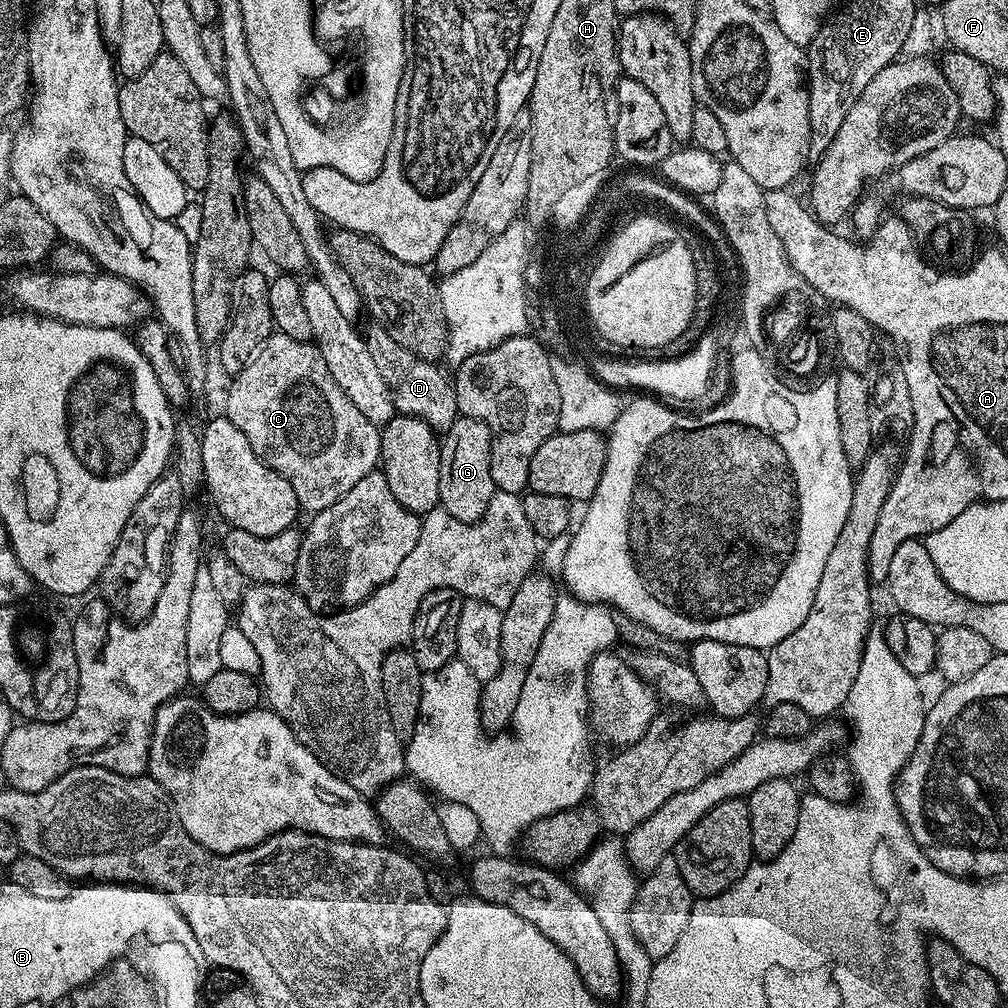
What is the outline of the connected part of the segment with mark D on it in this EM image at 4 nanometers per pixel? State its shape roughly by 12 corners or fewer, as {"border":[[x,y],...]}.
{"border":[[363,333],[397,413],[437,433],[458,415],[456,385],[439,363]]}

